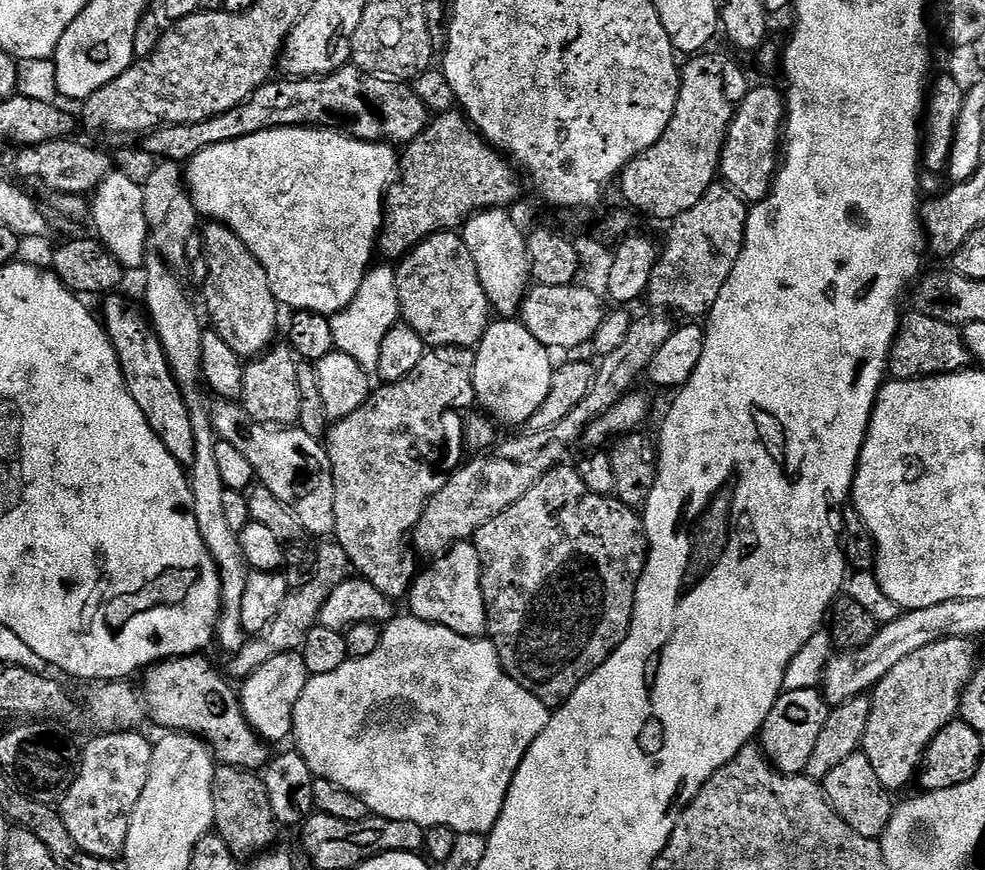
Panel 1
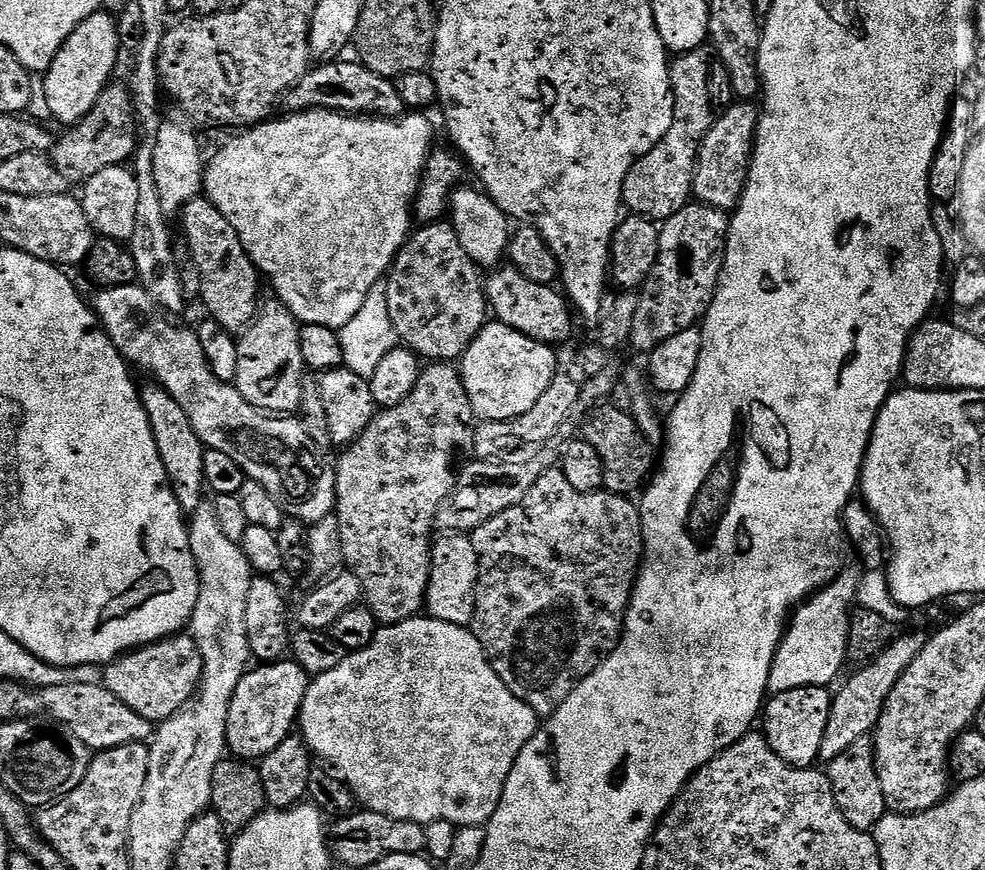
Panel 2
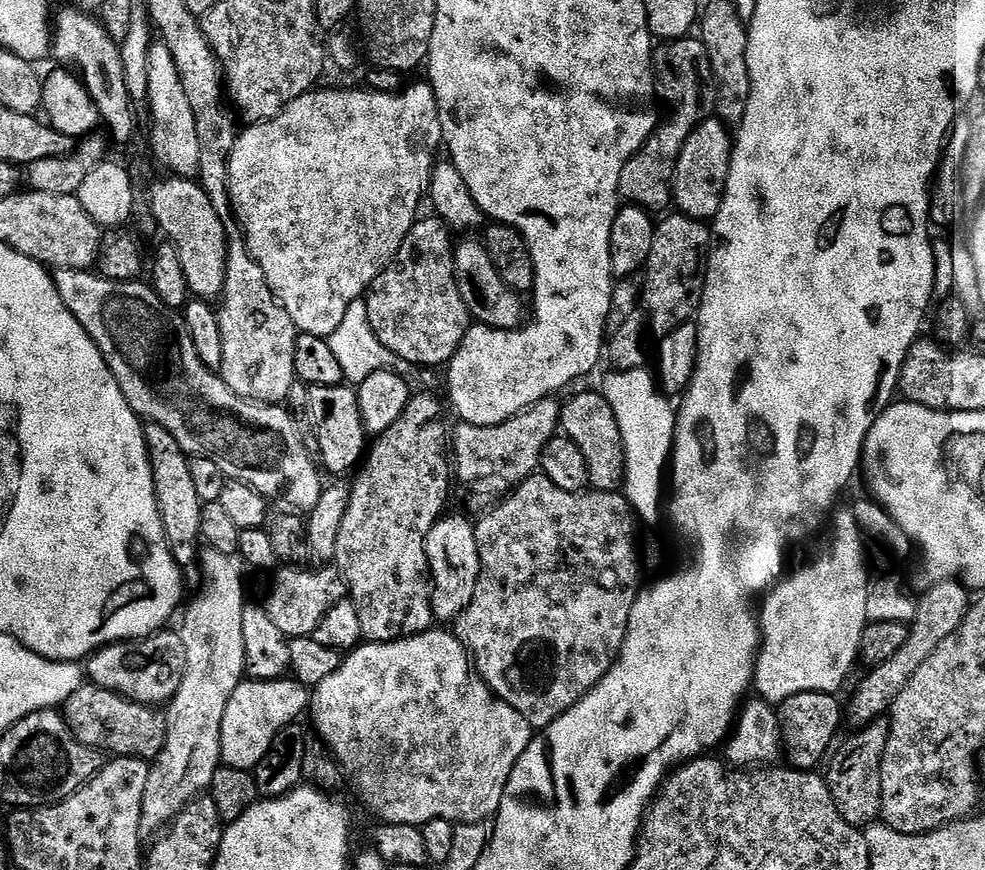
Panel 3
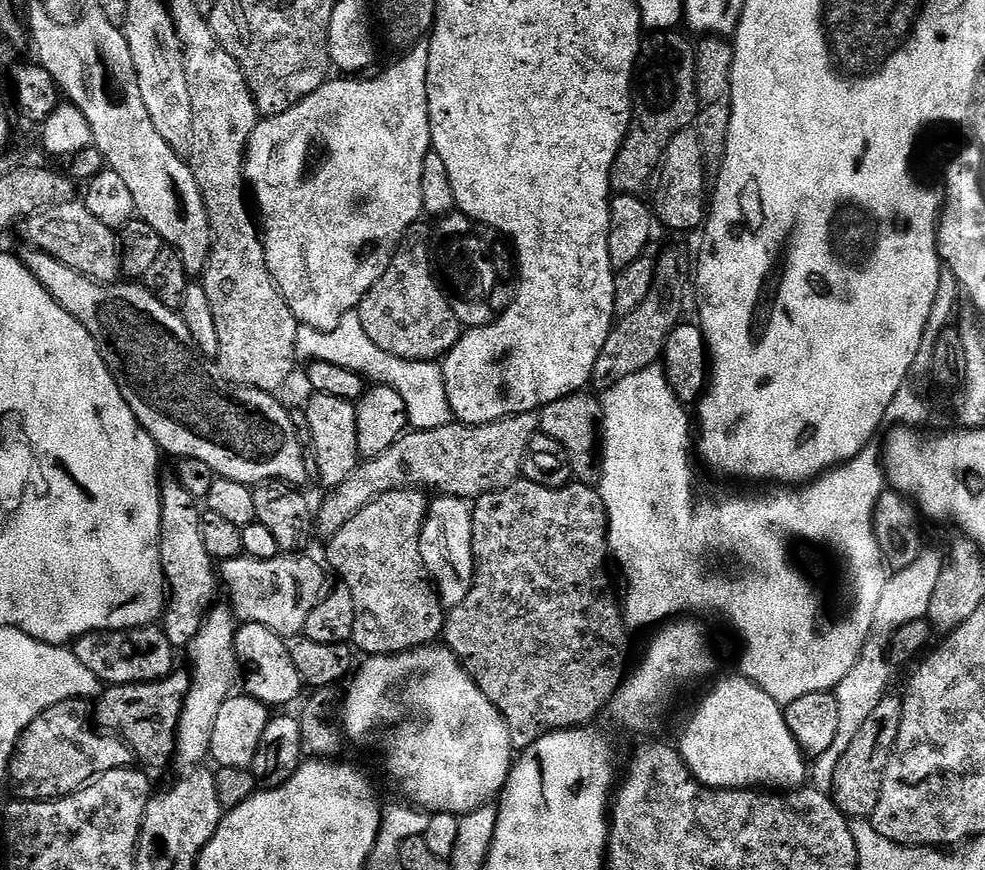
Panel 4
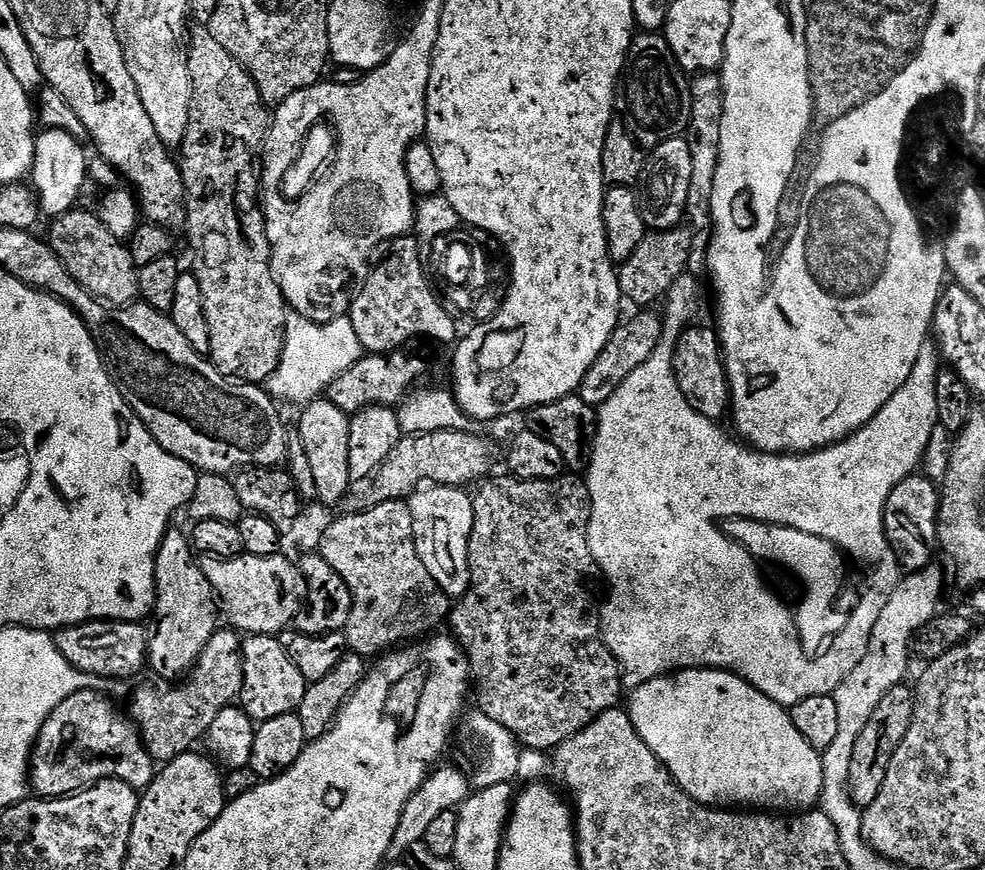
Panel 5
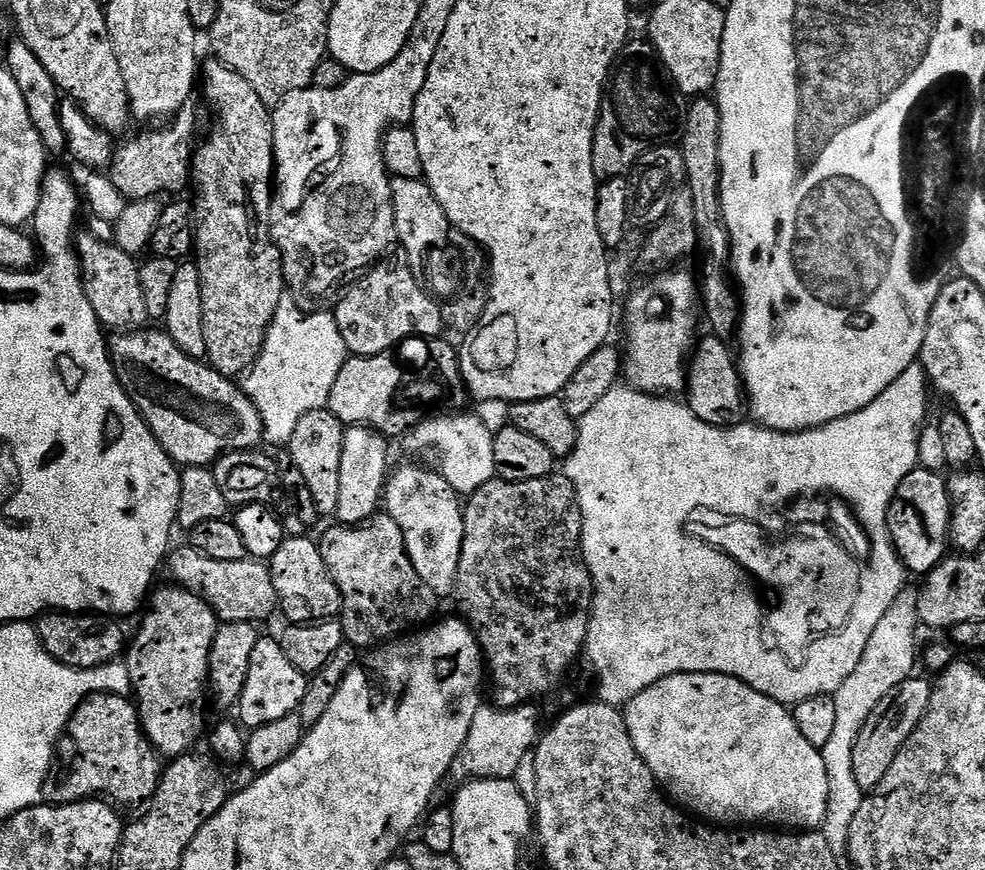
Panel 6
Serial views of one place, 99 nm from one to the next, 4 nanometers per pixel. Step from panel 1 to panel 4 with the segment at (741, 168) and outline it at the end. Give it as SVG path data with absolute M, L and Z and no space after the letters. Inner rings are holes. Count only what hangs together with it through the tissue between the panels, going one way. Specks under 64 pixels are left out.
M695 131L676 132L674 138L668 141L668 149L664 151L663 161L658 169L658 184L660 180L660 201L654 204L654 212L668 228L676 232L692 232L701 227L706 219L706 188L704 192L704 171L706 165L704 155L700 153L700 143Z

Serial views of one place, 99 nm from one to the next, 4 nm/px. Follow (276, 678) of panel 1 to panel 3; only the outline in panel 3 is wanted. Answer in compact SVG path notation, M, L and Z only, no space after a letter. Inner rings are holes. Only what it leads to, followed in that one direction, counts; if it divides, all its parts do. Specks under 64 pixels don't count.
M287 676L274 680L241 681L227 702L222 718L221 763L232 769L253 771L273 744L274 738L288 725L297 723L311 703L309 687Z

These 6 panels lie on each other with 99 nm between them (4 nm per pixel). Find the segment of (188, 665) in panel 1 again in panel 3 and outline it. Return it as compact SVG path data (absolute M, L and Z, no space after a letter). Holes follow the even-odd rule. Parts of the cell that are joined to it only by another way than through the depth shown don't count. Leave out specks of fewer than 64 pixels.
M161 630L137 640L119 640L93 652L86 660L86 676L93 684L114 690L140 704L164 706L176 697L184 678L184 643L179 631Z

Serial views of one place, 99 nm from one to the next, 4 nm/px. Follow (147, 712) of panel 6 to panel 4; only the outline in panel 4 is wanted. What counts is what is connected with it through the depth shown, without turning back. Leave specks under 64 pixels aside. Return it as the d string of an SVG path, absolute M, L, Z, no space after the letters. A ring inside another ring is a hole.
M165 479L160 486L160 561L164 571L166 611L162 627L173 649L187 649L189 642L198 634L204 619L212 611L218 588L218 568L212 556L206 554L202 539L202 508L176 480Z

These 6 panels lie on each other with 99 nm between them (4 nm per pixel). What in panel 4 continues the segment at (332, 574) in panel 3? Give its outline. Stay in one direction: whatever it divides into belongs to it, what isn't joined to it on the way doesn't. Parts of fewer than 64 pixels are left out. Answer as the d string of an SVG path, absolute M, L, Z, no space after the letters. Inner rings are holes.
M281 554L269 560L259 560L253 556L240 555L236 560L225 560L219 565L218 576L228 587L228 600L237 621L266 626L274 630L274 634L285 638L298 636L303 633L306 618L310 618L310 610L318 606L318 602L325 595L325 569L316 560L311 560L308 554Z

